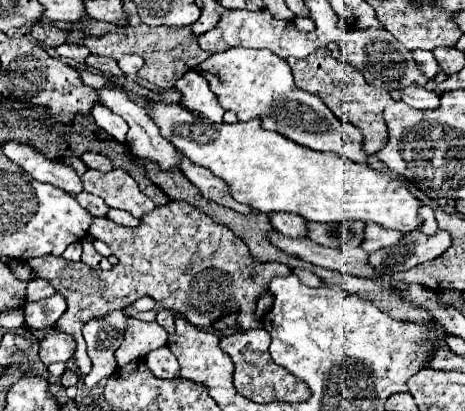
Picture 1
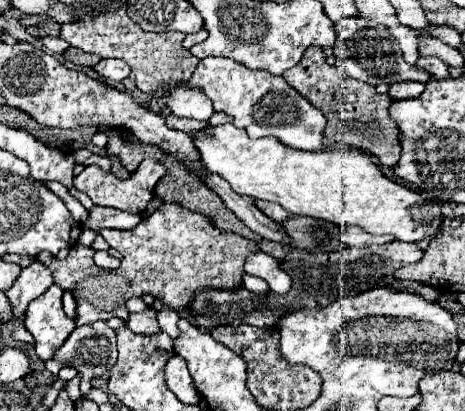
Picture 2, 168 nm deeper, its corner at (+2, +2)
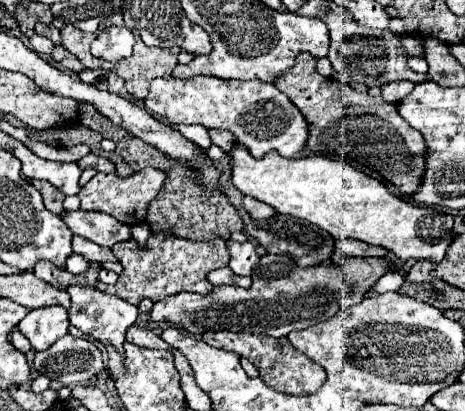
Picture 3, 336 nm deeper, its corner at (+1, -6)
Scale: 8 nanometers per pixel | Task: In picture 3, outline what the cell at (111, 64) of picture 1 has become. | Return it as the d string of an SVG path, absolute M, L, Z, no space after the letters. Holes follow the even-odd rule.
M59 44L59 46L55 46L55 50L51 52L51 58L53 58L55 62L59 62L61 66L65 66L67 70L75 72L75 74L77 74L77 72L81 72L81 70L85 68L85 66L83 66L83 64L81 64L81 62L79 62L79 60L77 60L69 50L67 50L67 48L63 48L61 44Z

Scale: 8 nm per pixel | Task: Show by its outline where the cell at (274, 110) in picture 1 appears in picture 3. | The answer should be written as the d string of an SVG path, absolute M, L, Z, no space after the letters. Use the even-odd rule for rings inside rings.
M197 76L195 80L175 80L175 78L155 78L149 86L149 94L143 100L145 110L157 116L163 116L167 124L201 124L207 130L229 130L235 136L235 142L245 146L253 158L263 158L269 150L279 152L283 158L297 158L307 142L307 122L295 104L279 92L273 84L261 80L221 80L211 76Z

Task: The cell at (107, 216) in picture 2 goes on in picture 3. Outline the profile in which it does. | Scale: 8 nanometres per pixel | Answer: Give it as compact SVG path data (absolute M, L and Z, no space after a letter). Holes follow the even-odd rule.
M75 210L75 212L61 214L61 218L73 234L79 234L79 236L83 236L99 246L113 248L113 244L131 238L127 224L123 224L123 222L115 220L113 216L107 216L103 212Z

